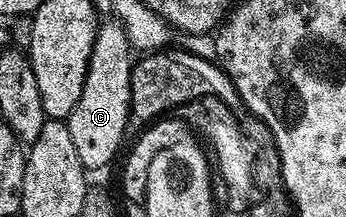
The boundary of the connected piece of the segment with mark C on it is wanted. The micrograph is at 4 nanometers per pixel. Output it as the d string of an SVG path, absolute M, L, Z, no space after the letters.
M116 19L102 20L97 26L83 91L67 118L75 155L79 155L79 163L86 171L111 164L117 152L119 157L126 144L125 128L131 107L131 71L134 60L127 32L121 22Z

